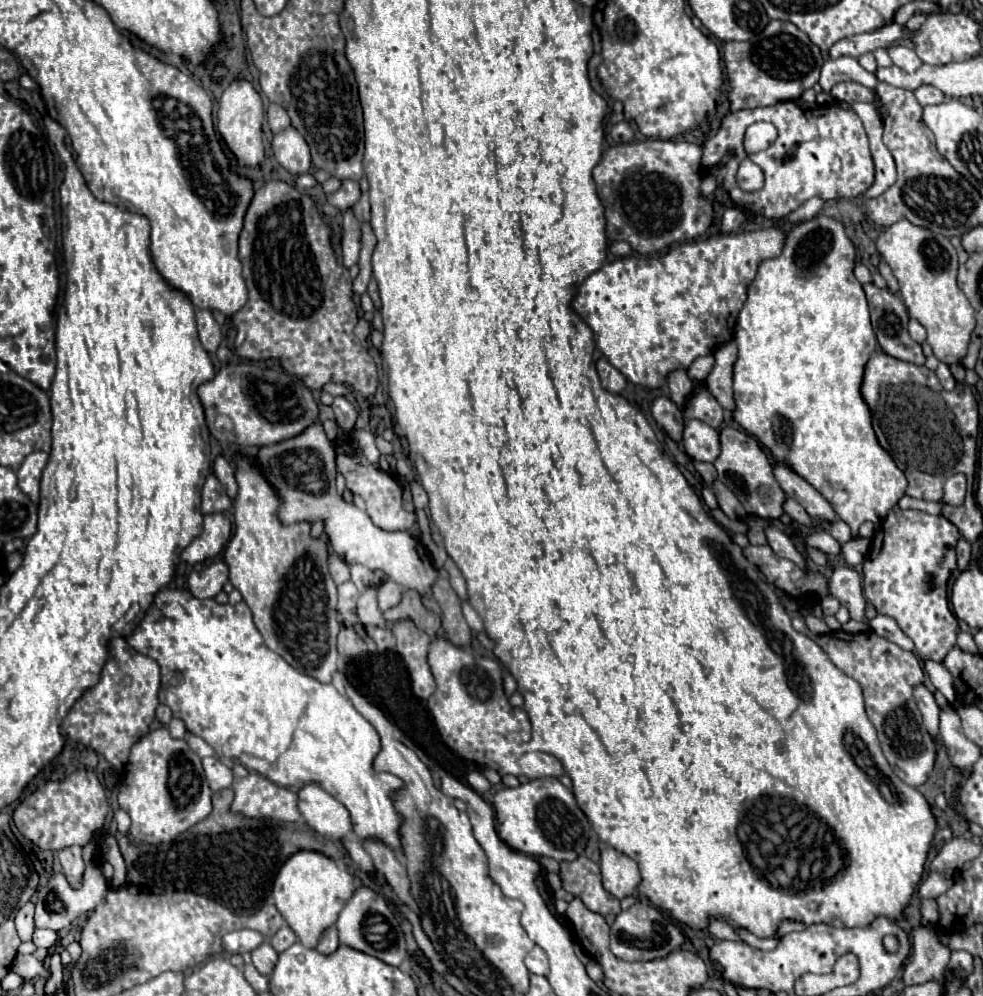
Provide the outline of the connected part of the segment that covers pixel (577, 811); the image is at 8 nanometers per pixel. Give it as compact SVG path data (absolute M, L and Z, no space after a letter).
M537 778L517 788L503 788L493 798L497 832L513 850L529 856L547 856L557 862L575 860L583 854L589 838L589 820L575 802L575 796L557 778Z

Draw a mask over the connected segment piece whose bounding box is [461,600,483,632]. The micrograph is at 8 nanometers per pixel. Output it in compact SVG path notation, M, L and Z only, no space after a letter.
M461 600L461 610L463 610L463 616L465 616L469 628L471 628L473 632L481 632L481 630L483 630L483 622L481 622L479 614L471 608L471 604L469 604L467 600Z

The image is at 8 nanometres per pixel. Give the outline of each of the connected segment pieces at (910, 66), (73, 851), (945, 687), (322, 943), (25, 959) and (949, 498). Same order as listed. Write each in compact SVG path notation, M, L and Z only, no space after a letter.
M901 44L901 46L891 46L887 48L891 60L895 66L899 66L905 72L915 72L923 62L921 58L915 54L915 50L909 44Z
M69 846L69 848L61 848L57 852L59 862L63 866L63 872L67 874L69 882L73 888L79 888L81 884L81 874L83 874L83 858L81 858L81 846Z
M925 660L925 670L933 682L933 686L949 700L949 704L957 702L955 690L953 690L953 682L951 682L951 674L947 672L947 668L943 664L937 664L935 660Z
M329 926L329 928L323 930L323 934L321 934L321 938L319 938L319 942L317 942L315 948L317 948L321 954L331 954L331 952L337 950L337 946L339 946L337 928L335 928L335 926Z
M17 954L15 960L13 960L11 970L17 972L23 980L33 980L35 976L41 974L43 964L35 956L31 956L31 954L27 954L27 956L25 954Z
M953 474L947 482L945 482L945 496L943 502L951 504L951 506L961 506L965 500L965 474Z

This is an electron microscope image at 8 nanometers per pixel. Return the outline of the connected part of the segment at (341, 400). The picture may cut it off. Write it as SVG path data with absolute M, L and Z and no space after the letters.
M338 396L334 398L331 407L339 427L344 430L351 430L354 428L358 417L358 410L350 401L344 396Z

